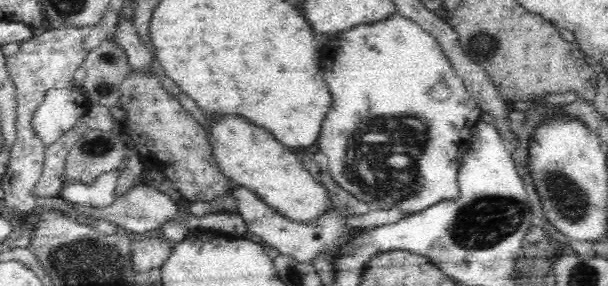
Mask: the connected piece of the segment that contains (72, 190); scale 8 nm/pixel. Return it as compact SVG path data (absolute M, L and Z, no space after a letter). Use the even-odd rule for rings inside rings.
M120 172L101 174L94 184L64 183L59 196L81 207L101 209L109 207L117 198L116 178Z

